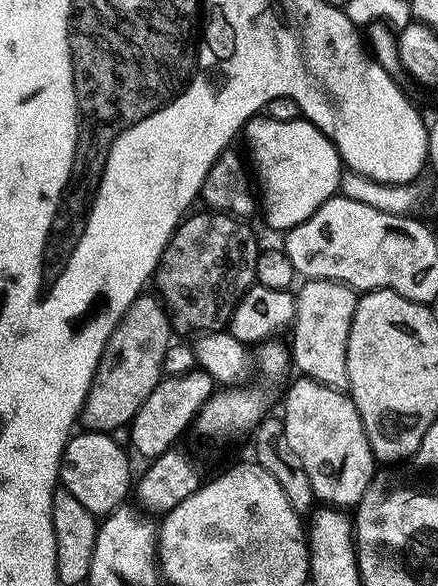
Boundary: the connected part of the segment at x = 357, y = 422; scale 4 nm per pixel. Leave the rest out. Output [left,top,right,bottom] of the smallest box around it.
[284,377,378,509]

